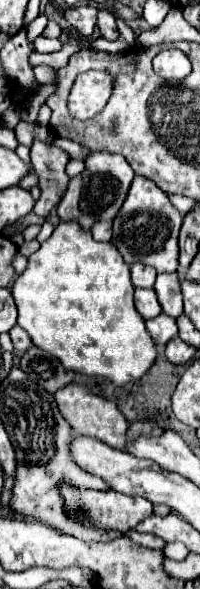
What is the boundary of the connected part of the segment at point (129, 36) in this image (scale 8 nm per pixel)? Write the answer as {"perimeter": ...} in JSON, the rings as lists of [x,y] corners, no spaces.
{"perimeter":[[[116,19],[118,25],[120,36],[115,41],[111,43],[104,43],[104,38],[99,37],[92,40],[91,47],[94,49],[99,49],[109,53],[117,53],[120,51],[127,51],[128,49],[135,46],[135,34],[130,27],[126,25],[123,19]]]}

